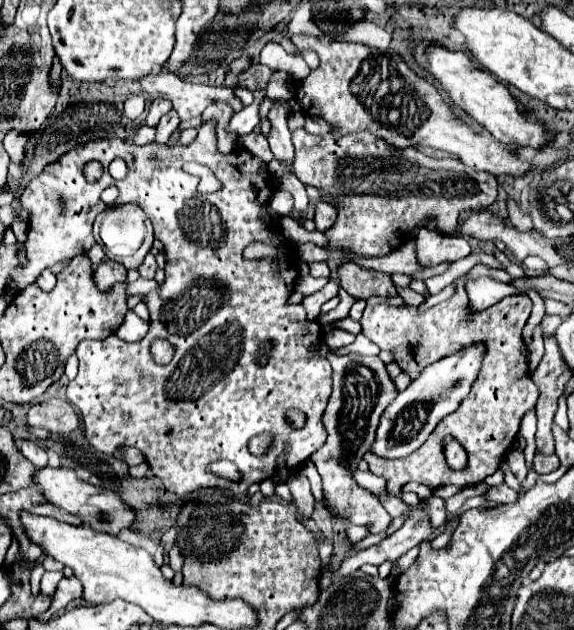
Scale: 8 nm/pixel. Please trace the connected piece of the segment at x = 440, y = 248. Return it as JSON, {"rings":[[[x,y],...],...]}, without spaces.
{"rings":[[[421,228],[413,238],[417,246],[417,262],[425,268],[433,268],[441,262],[455,262],[469,254],[469,244],[459,236],[445,236],[439,232],[431,232]]]}

